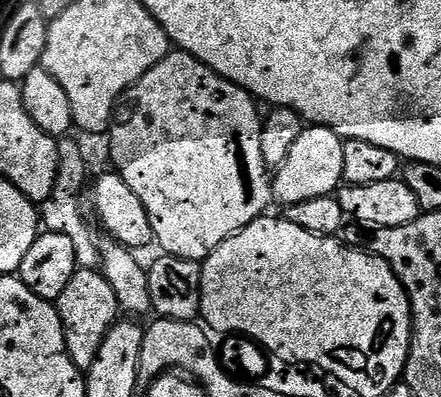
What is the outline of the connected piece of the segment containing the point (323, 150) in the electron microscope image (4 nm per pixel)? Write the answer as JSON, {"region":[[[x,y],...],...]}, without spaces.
{"region":[[[308,126],[298,142],[294,142],[286,162],[275,169],[272,176],[272,198],[278,205],[287,206],[298,202],[310,202],[310,198],[322,198],[333,195],[341,187],[344,175],[342,174],[342,150],[345,139],[339,136],[332,128]]]}

